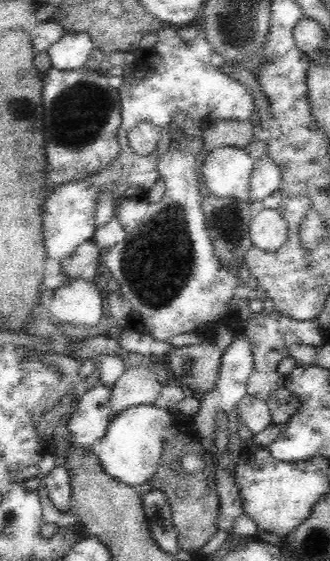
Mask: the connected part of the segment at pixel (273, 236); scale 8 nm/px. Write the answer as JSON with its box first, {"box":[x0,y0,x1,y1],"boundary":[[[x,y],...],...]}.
{"box":[249,208,288,251],"boundary":[[[264,208],[254,213],[249,225],[254,247],[266,251],[274,251],[282,246],[288,230],[287,221],[277,209]]]}

